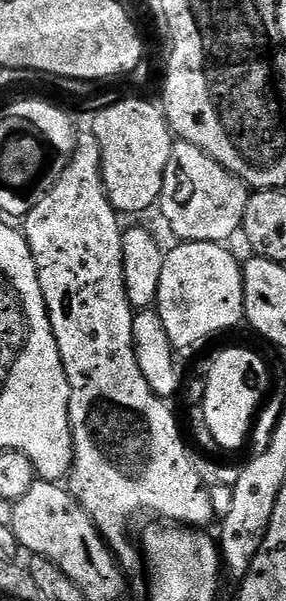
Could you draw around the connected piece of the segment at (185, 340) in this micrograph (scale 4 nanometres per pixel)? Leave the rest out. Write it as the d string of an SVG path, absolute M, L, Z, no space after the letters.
M180 242L175 246L179 247L170 248L163 256L155 307L169 341L176 352L183 353L186 347L195 347L244 322L243 269L224 244Z

